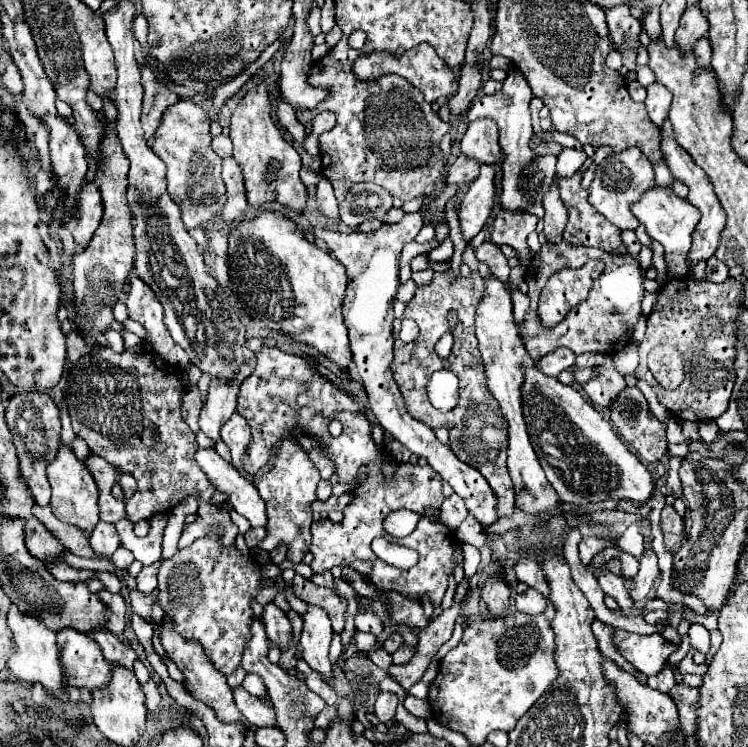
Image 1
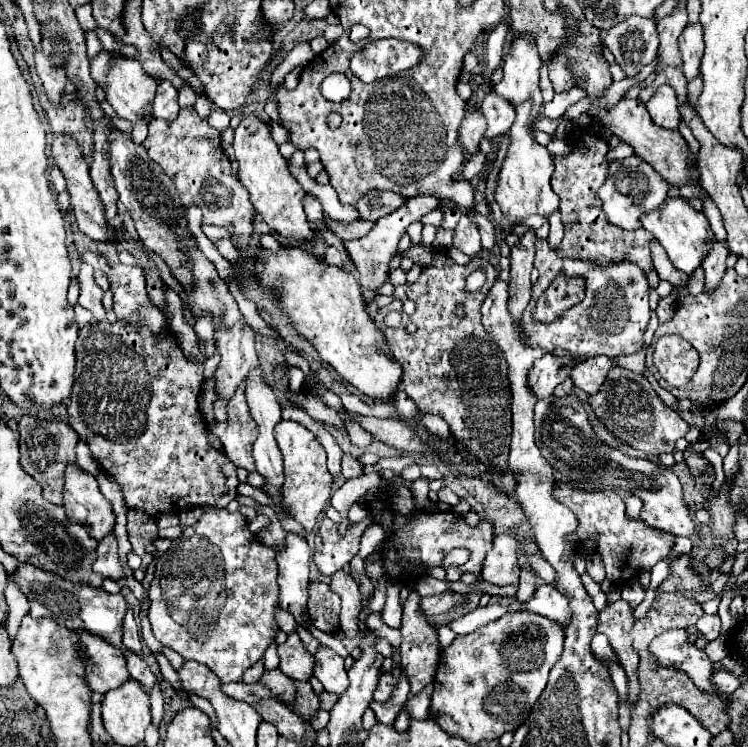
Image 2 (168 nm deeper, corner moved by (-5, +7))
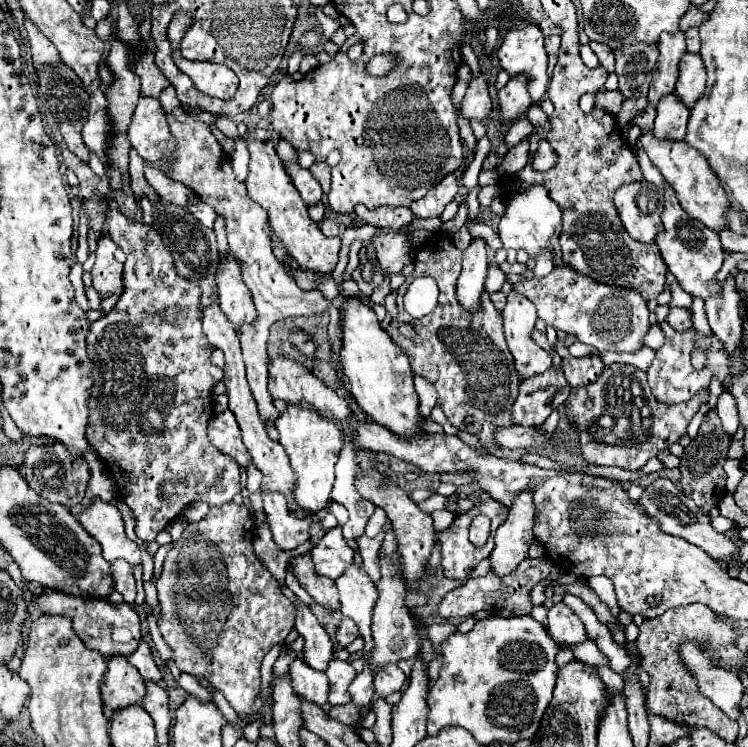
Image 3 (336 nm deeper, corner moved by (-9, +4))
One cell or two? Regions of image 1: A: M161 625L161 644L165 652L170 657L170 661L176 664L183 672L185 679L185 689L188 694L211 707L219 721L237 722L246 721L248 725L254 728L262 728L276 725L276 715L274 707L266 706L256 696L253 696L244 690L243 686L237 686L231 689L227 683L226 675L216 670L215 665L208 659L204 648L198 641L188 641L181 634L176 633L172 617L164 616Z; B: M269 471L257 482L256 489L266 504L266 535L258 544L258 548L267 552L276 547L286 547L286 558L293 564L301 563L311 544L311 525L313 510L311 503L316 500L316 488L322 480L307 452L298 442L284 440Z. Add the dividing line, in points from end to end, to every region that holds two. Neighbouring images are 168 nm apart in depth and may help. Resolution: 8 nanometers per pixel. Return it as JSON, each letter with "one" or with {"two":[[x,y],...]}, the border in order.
{"A":{"two":[[232,689],[231,693],[234,703],[245,719]]},"B":"one"}

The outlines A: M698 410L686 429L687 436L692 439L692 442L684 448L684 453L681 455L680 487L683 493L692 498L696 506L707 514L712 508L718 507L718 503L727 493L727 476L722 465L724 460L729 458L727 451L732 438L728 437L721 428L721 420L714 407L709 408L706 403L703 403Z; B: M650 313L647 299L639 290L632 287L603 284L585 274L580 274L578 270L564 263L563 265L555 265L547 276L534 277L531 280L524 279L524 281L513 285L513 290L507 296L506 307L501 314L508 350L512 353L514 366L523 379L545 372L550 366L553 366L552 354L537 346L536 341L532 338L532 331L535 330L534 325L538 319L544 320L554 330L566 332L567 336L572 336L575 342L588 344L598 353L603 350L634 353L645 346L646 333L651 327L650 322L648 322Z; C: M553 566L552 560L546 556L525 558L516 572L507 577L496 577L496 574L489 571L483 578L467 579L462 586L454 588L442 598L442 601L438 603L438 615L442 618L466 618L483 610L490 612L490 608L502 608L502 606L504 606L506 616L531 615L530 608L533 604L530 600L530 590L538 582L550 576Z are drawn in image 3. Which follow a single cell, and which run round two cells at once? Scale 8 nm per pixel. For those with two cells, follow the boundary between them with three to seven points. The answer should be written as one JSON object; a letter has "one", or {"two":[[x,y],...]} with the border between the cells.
{"A":{"two":[[709,408],[699,425],[697,434],[692,440]]},"B":{"two":[[513,289],[521,291],[530,300],[536,308],[538,318]]},"C":"one"}

